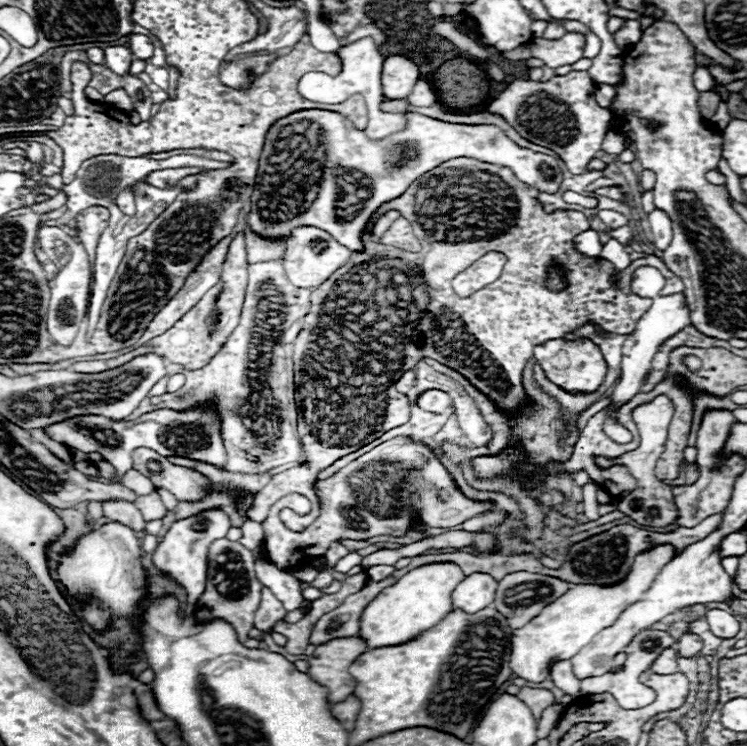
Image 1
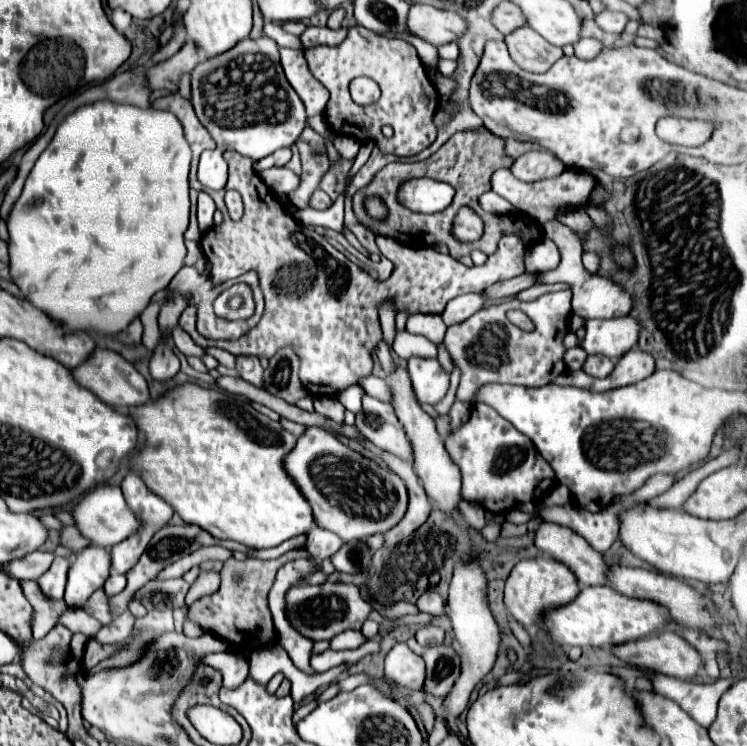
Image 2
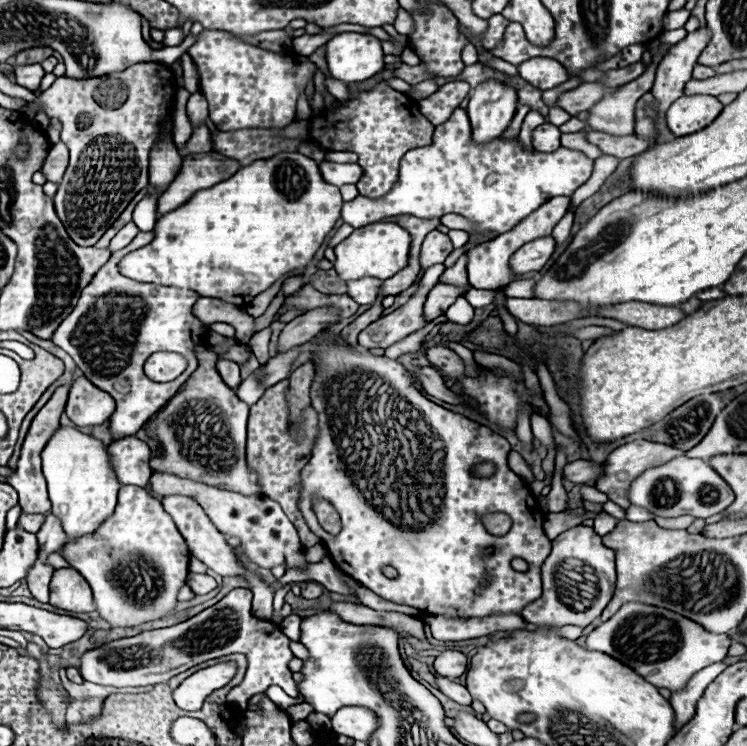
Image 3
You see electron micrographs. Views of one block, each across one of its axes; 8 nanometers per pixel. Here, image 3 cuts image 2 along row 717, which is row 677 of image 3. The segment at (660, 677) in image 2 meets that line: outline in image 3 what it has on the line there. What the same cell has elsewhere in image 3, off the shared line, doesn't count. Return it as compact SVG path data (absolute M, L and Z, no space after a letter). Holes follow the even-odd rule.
M716 662L710 664L708 668L702 668L700 672L696 672L684 690L678 690L670 696L670 704L676 712L676 728L682 728L696 712L696 702L700 700L700 696L704 694L704 690L708 688L708 684L726 668L726 664Z

